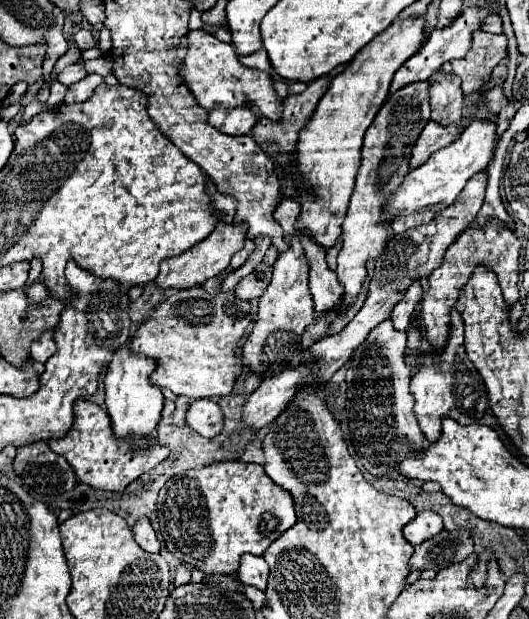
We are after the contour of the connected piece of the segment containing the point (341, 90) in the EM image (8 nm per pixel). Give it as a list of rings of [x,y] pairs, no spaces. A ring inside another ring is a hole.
[[[410,18],[410,20],[394,20],[394,24],[390,24],[382,34],[378,34],[376,38],[372,38],[356,56],[354,60],[348,64],[348,68],[344,72],[340,72],[328,92],[322,96],[322,100],[318,102],[318,108],[314,110],[314,116],[308,120],[306,128],[302,128],[300,138],[298,138],[298,148],[296,148],[296,166],[298,172],[302,172],[304,184],[312,190],[310,194],[298,192],[298,200],[302,206],[302,214],[298,218],[298,230],[308,230],[310,236],[322,244],[324,248],[334,246],[336,238],[340,236],[342,230],[342,222],[346,216],[346,208],[348,208],[348,200],[354,188],[354,176],[358,172],[358,164],[360,164],[360,148],[362,148],[362,138],[366,128],[372,124],[378,108],[382,106],[382,102],[388,96],[390,84],[392,84],[392,76],[396,74],[396,70],[402,66],[402,62],[408,60],[410,54],[414,54],[418,50],[418,46],[424,44],[424,18]]]

